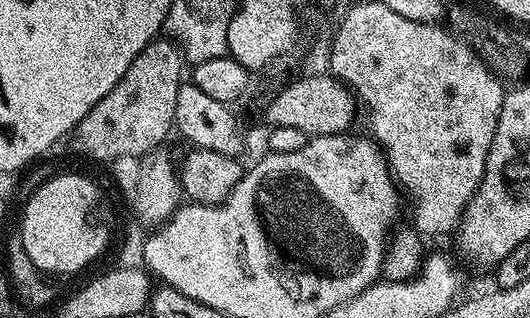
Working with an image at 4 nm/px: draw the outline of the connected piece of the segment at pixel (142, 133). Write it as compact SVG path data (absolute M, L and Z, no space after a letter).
M167 37L154 38L154 41L132 60L131 66L127 67L127 72L119 83L73 129L69 137L72 149L95 161L114 163L119 158L139 159L148 156L153 150L162 146L159 144L174 128L175 103L178 101L178 91L183 83L181 78L183 67L185 60L176 42L170 41Z

